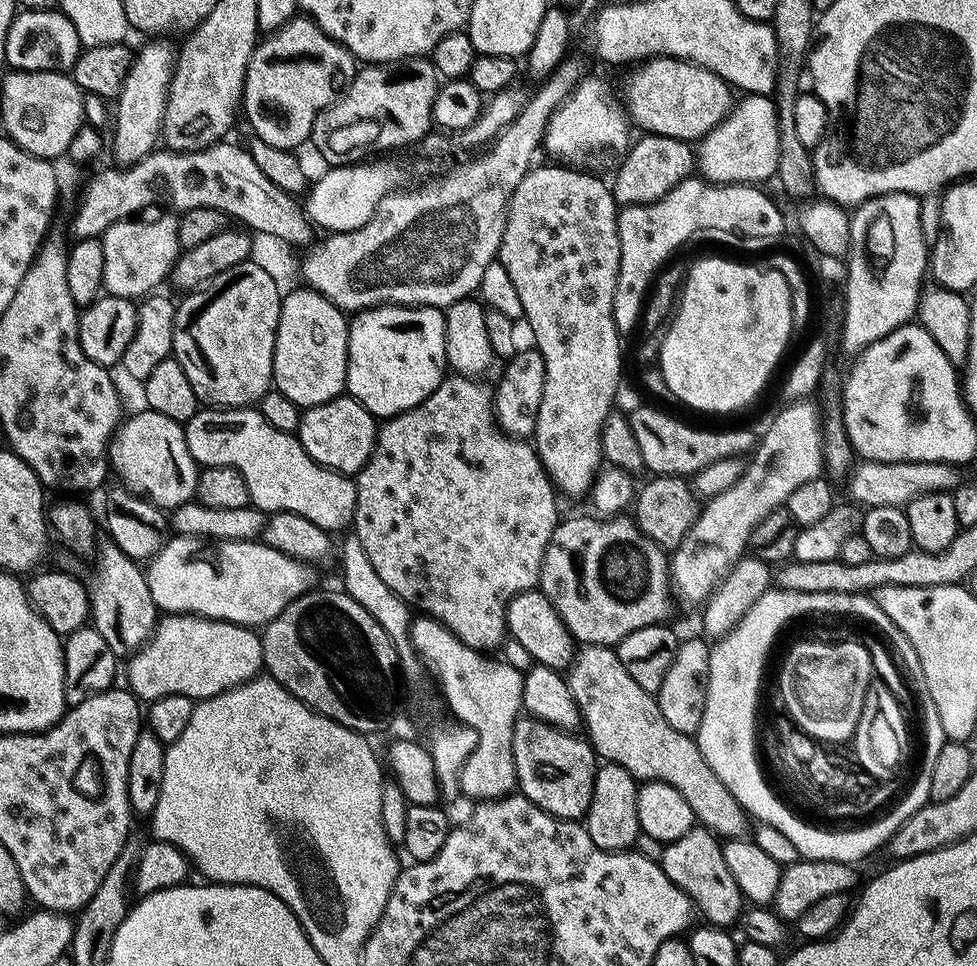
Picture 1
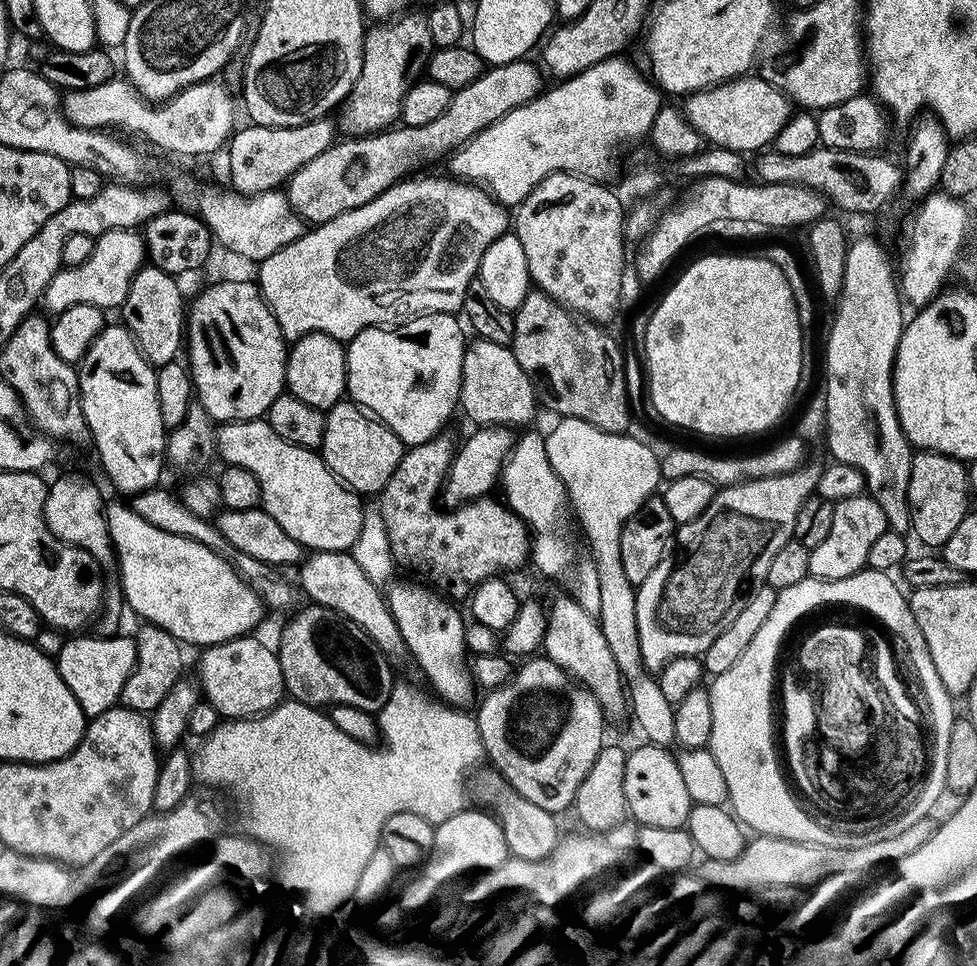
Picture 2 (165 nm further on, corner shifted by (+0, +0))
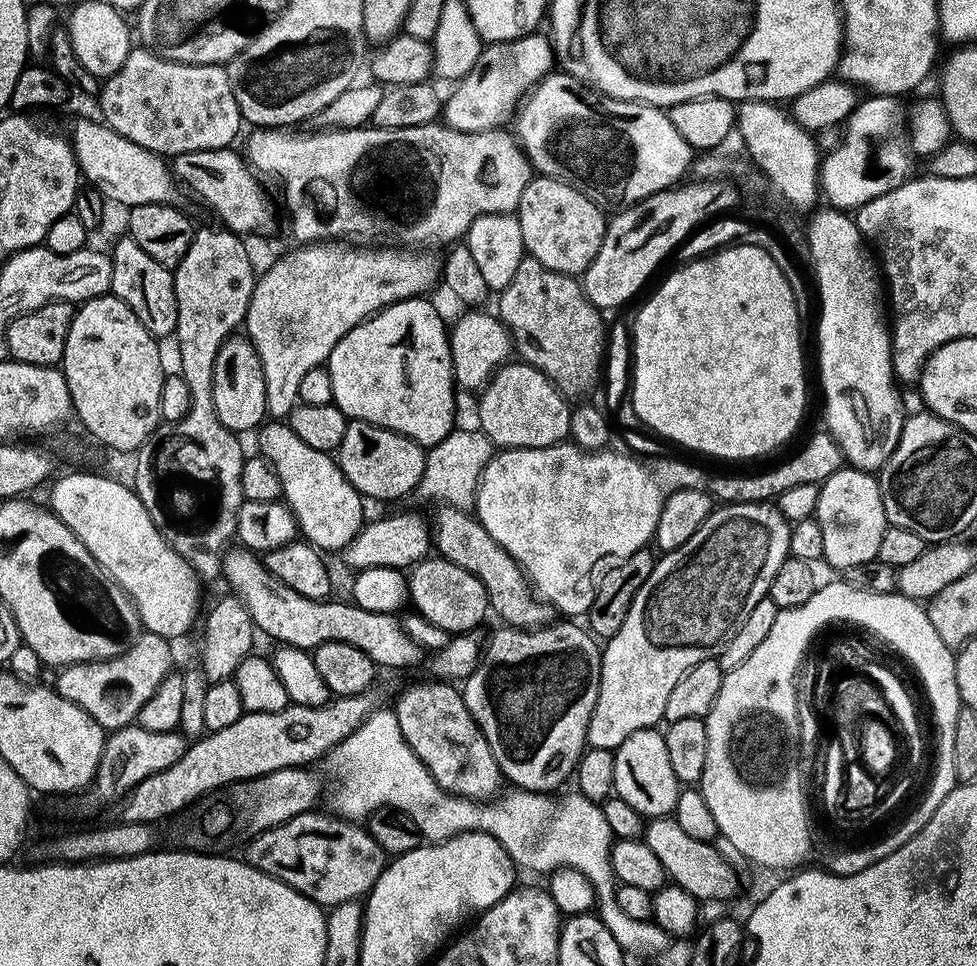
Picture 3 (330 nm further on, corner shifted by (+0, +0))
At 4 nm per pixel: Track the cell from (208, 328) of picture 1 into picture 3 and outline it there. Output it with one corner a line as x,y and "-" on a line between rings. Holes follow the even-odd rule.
233,334
225,340
218,350
218,358
214,366
214,410
218,410
218,418
222,426
229,428
233,434
259,429
265,423
268,407
266,406
266,378
262,370
262,362
256,353
251,340
240,334

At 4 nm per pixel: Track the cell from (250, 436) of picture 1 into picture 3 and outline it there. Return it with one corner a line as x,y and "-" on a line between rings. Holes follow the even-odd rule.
286,422
265,423
258,435
259,455
269,460
278,474
282,500
296,518
299,535
314,548
343,550
360,533
366,517
365,501
342,474
339,463
329,453
306,446

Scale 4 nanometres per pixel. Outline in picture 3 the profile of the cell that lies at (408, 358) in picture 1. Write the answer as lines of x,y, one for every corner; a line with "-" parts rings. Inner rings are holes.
428,298
399,300
374,316
369,316
334,346
326,367
334,386
332,399
349,420
361,420
409,436
421,446
442,442
452,433
455,422
455,398
449,329
444,328
440,312

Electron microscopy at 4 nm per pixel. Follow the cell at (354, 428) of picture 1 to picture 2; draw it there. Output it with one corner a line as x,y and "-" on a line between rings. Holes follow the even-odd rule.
341,399
339,404
326,412
326,430
318,449
319,455
324,458
324,465
336,475
341,484
352,489
357,494
373,492
379,494
383,492
385,486
390,482
394,470
398,470
398,462
402,462
406,445
390,430
381,420
369,414
361,405
352,403
351,399

